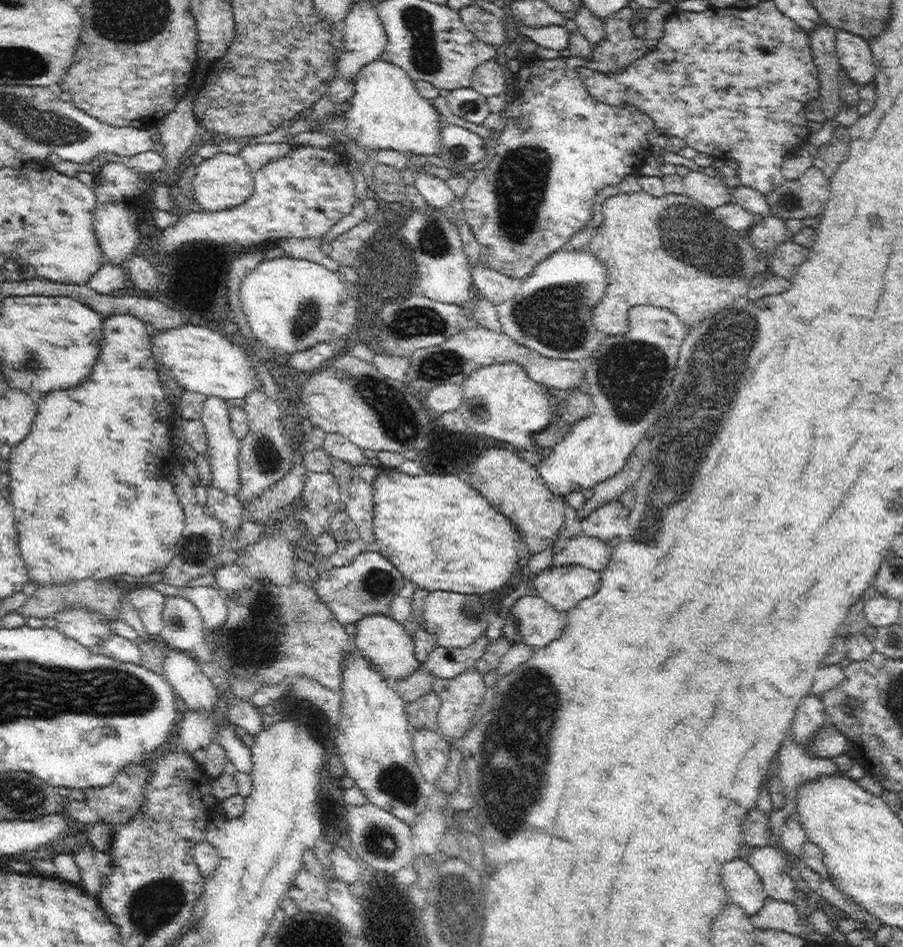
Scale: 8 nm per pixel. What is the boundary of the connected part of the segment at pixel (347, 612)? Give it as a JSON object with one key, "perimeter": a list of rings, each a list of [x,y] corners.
{"perimeter":[[[374,550],[358,553],[348,566],[321,568],[316,579],[306,584],[324,608],[328,608],[329,618],[344,627],[368,615],[390,615],[392,603],[405,583],[396,568]]]}

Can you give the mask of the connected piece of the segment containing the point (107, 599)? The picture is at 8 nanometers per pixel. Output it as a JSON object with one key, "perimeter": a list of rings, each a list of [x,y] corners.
{"perimeter":[[[84,579],[70,580],[70,582],[48,582],[39,585],[34,594],[26,600],[23,606],[10,611],[20,614],[21,618],[51,618],[52,614],[60,609],[64,604],[72,604],[73,601],[79,601],[79,604],[91,605],[91,608],[102,609],[112,620],[123,620],[123,608],[129,602],[128,590],[131,588],[119,588],[115,579]]]}

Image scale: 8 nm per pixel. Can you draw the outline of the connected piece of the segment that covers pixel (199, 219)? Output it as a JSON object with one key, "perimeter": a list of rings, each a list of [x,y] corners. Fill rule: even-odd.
{"perimeter":[[[292,146],[288,153],[268,160],[255,170],[255,191],[244,204],[209,213],[185,212],[175,227],[162,232],[161,250],[169,255],[182,242],[204,239],[220,243],[235,240],[248,245],[285,238],[322,239],[330,228],[334,228],[355,210],[359,200],[357,182],[348,162],[346,155],[338,154],[328,147]]]}

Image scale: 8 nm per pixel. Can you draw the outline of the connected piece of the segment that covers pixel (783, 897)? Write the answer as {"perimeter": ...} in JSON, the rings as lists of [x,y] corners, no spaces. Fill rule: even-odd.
{"perimeter":[[[764,846],[756,847],[748,858],[749,863],[759,873],[768,899],[794,905],[796,886],[794,878],[788,875],[787,861],[781,850]]]}

